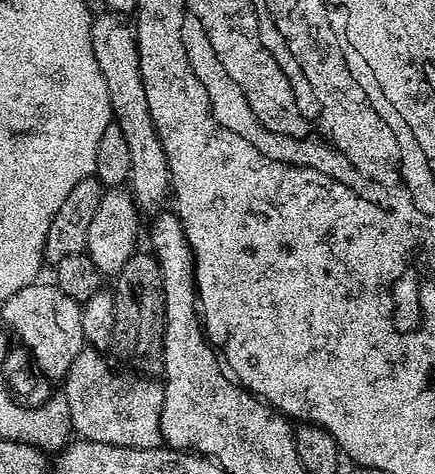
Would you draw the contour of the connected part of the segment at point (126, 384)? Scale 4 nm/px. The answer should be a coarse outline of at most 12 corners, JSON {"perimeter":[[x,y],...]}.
{"perimeter":[[84,348],[64,379],[71,431],[163,445],[162,382],[125,378]]}

